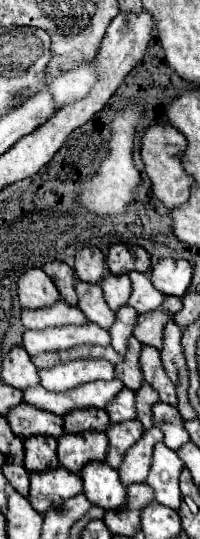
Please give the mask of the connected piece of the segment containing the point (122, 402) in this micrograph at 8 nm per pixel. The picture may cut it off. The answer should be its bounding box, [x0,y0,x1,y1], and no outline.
[106,388,136,424]

